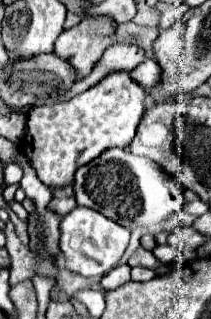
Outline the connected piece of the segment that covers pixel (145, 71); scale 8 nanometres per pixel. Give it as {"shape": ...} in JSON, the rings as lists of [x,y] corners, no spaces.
{"shape":[[[146,60],[140,66],[136,66],[132,70],[134,80],[138,80],[138,84],[142,84],[144,88],[154,88],[156,84],[162,82],[162,68],[160,64],[156,64],[156,60]]]}

